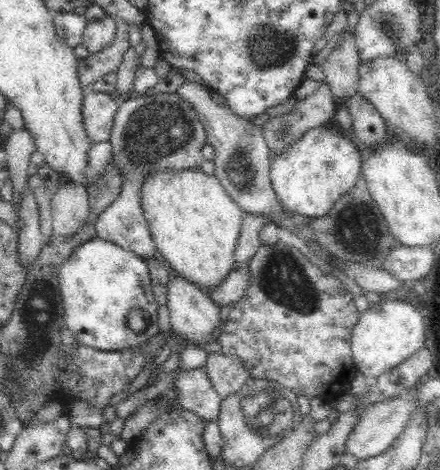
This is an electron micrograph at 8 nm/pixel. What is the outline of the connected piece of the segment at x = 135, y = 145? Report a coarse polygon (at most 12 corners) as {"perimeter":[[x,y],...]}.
{"perimeter":[[177,92],[126,99],[109,142],[123,183],[90,227],[158,252],[139,201],[159,170],[199,168],[207,134]]}

